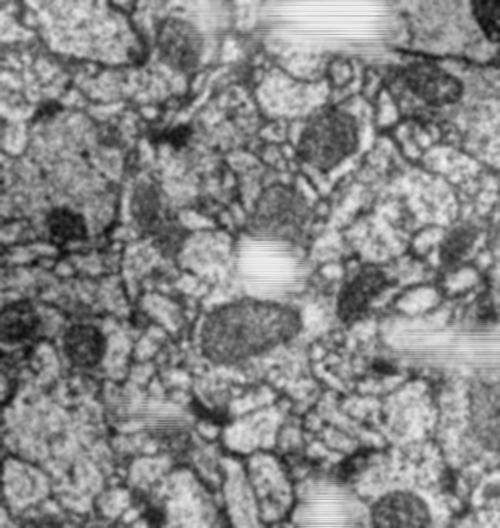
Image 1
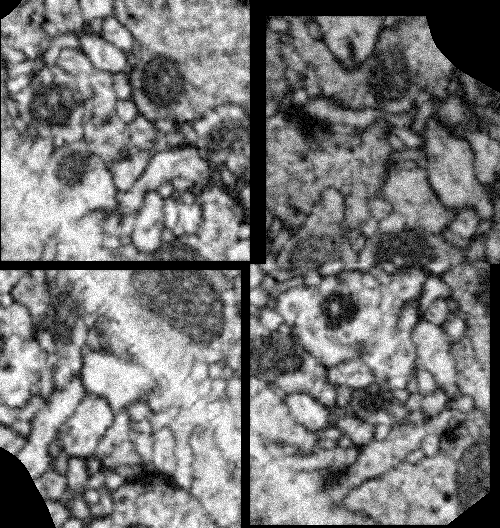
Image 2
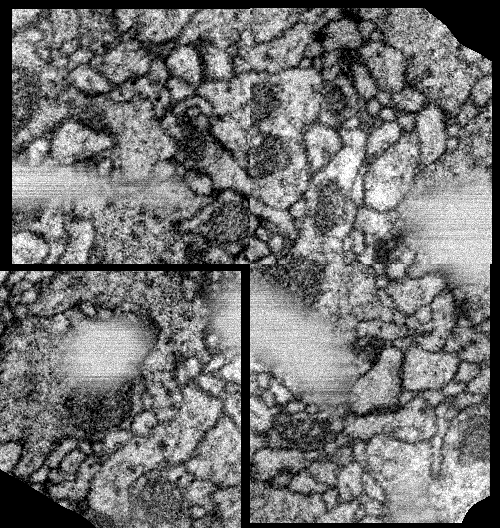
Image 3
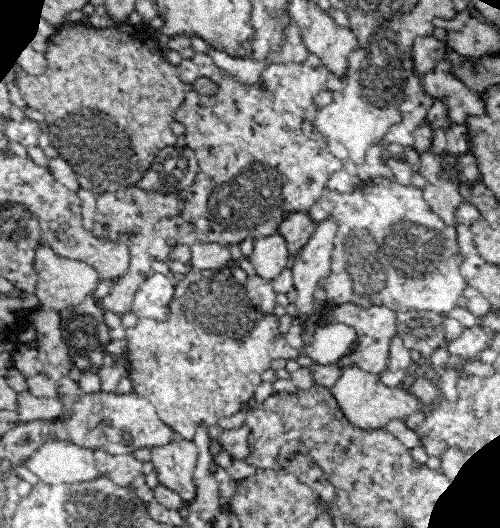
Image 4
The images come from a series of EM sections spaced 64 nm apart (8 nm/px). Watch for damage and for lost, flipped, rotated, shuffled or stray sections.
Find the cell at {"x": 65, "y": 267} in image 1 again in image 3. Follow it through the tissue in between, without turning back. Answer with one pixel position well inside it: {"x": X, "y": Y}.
{"x": 145, "y": 423}

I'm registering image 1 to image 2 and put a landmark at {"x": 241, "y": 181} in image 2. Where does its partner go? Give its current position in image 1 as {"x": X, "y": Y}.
{"x": 193, "y": 221}

